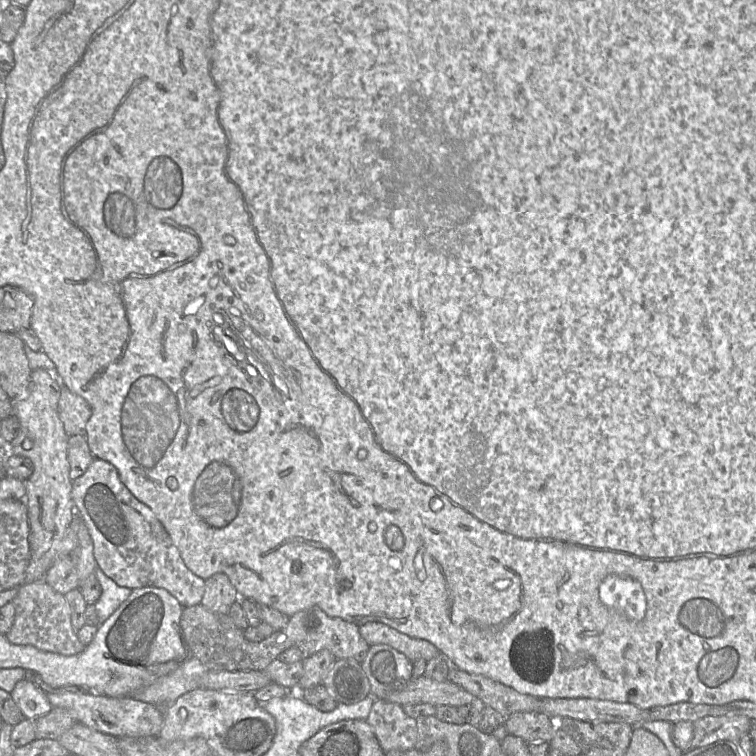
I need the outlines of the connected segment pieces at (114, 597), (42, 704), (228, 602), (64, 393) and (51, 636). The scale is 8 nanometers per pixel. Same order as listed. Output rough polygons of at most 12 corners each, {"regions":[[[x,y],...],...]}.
{"regions":[[[98,567],[102,594],[94,604],[101,624],[130,596]],[[30,679],[10,694],[26,719],[53,708],[47,694]],[[216,573],[205,580],[200,604],[228,614],[239,593],[228,576]],[[62,386],[58,414],[69,437],[86,437],[92,410]],[[23,583],[5,635],[16,645],[71,656],[85,645],[64,595]]]}

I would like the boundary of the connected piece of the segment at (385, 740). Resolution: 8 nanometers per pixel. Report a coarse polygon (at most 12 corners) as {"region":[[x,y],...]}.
{"region":[[375,699],[366,721],[385,753],[415,748],[416,720]]}

